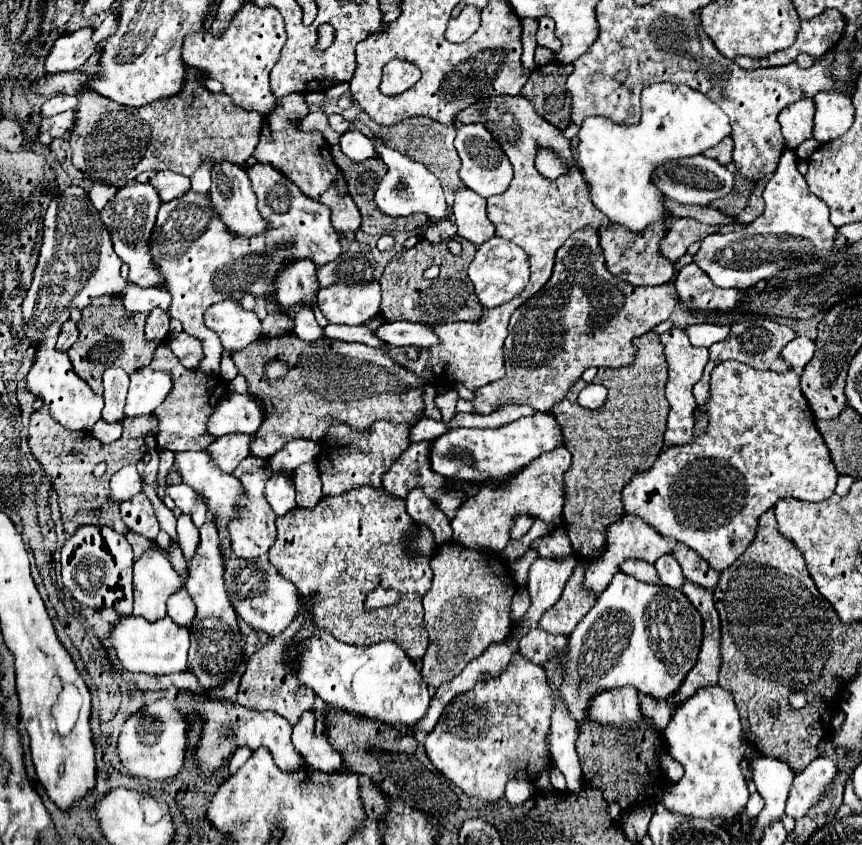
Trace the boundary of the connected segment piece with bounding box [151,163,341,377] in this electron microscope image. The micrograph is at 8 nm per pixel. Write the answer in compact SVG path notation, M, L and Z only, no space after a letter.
M257 163L247 171L247 175L249 175L249 179L253 183L253 191L257 195L257 209L259 209L261 217L267 221L265 233L243 237L243 241L241 241L239 235L229 233L227 225L215 213L209 195L207 193L197 193L193 189L189 189L187 193L183 193L181 197L177 197L173 201L163 203L161 209L159 209L159 219L157 219L155 229L153 229L153 249L151 249L151 253L153 253L153 261L157 261L157 265L161 269L161 275L165 277L165 287L173 297L171 317L181 321L185 333L189 333L189 335L193 335L195 339L201 341L203 359L199 363L199 369L207 377L217 377L221 373L219 371L221 341L203 323L203 311L207 307L211 307L213 303L225 301L225 299L241 301L241 297L245 293L251 293L253 297L261 297L261 299L273 299L273 295L277 291L277 287L275 287L277 273L287 263L293 263L293 261L299 261L299 259L311 259L315 263L315 267L321 267L321 265L333 261L341 253L339 235L333 229L331 219L329 219L329 209L323 203L303 195L297 185L293 185L285 175L277 173L271 165Z

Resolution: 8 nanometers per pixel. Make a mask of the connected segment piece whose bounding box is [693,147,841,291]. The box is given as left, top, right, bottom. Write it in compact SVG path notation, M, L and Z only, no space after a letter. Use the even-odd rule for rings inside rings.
M787 147L783 151L779 167L763 191L763 199L763 215L745 229L725 235L707 235L701 241L693 263L699 265L717 287L747 291L755 287L761 277L775 277L783 267L787 267L787 261L791 259L811 261L813 257L821 257L821 261L829 263L833 257L839 257L841 251L833 249L837 227L829 223L829 207L809 191L805 177L797 171L797 157L793 149Z

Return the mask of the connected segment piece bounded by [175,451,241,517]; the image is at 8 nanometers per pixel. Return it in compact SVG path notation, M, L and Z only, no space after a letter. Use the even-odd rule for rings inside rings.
M207 451L175 453L175 467L183 483L191 485L205 501L215 517L229 517L233 501L241 497L241 483L223 473Z

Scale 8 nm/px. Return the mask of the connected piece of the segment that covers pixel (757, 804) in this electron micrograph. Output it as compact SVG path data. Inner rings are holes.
M751 793L749 803L747 803L747 807L745 807L745 815L749 815L749 817L755 819L759 811L761 811L761 795L759 795L759 793Z

